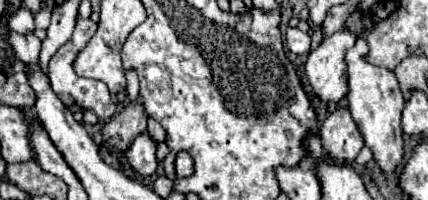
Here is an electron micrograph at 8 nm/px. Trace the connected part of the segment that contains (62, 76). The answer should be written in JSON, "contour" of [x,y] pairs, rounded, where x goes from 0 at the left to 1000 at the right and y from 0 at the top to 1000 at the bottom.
{"contour":[[[178,90],[178,140],[168,160],[168,190],[117,290],[117,420],[131,460],[131,480],[154,520],[154,530],[187,530],[192,550],[215,550],[234,600],[257,600],[262,570],[271,560],[271,520],[262,510],[257,470],[252,470],[252,430],[243,430],[229,400],[206,400],[206,390],[187,390],[173,370],[168,350],[168,300],[178,290],[182,250],[220,180],[224,160],[224,120],[215,100],[196,100],[196,90]]]}

